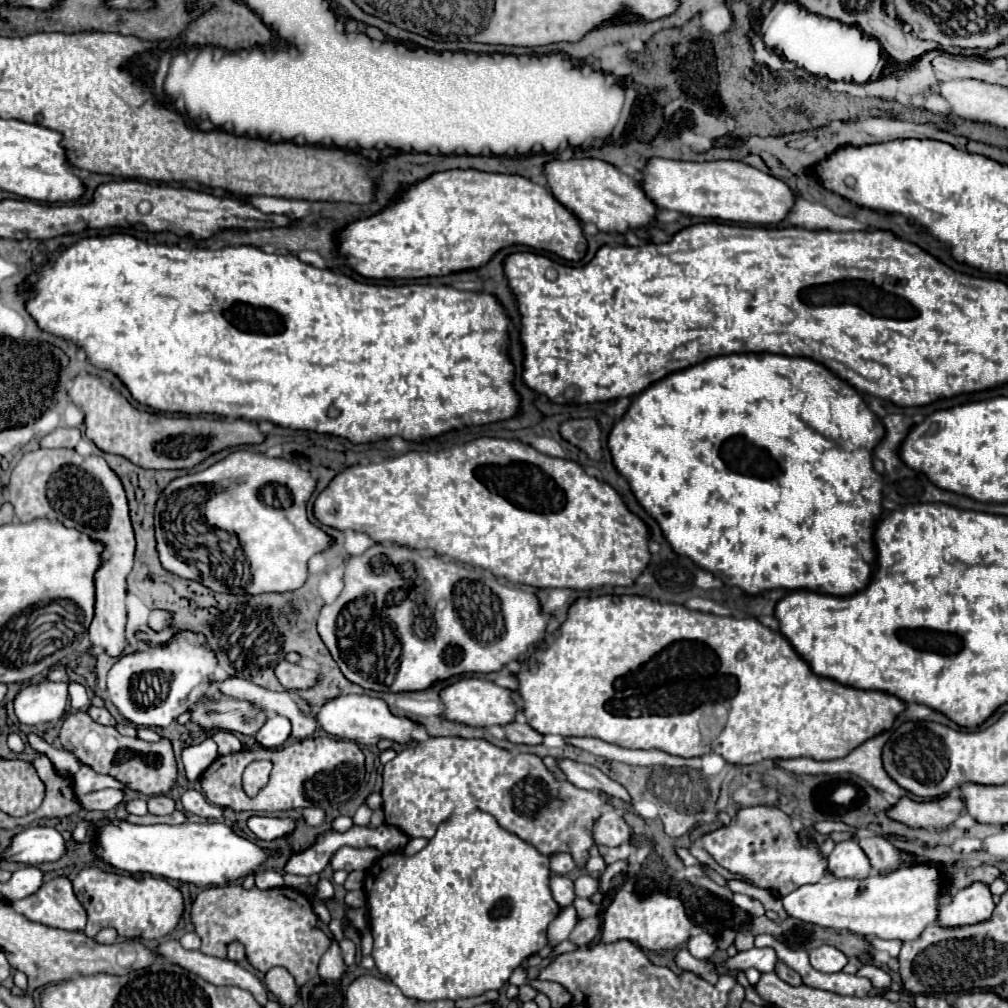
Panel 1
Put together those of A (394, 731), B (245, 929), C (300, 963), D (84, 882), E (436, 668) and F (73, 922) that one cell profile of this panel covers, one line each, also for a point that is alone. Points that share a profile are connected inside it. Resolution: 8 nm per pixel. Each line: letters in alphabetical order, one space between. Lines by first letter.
A
B C
D
E
F

